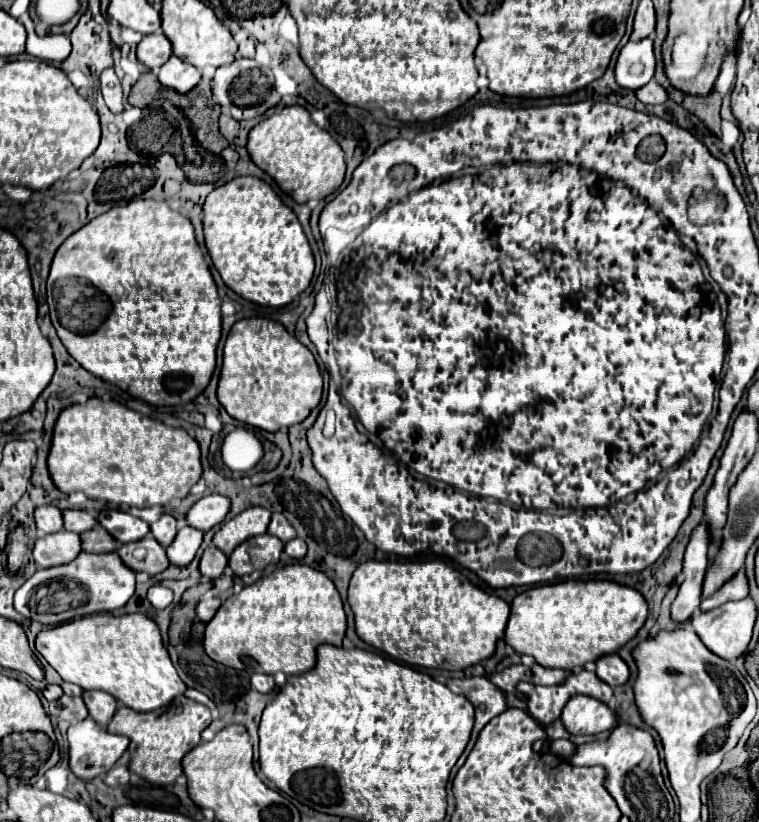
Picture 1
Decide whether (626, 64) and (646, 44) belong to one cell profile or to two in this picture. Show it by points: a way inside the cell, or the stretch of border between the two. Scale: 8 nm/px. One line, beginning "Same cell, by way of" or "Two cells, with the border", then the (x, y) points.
Same cell, by way of (636, 54)

